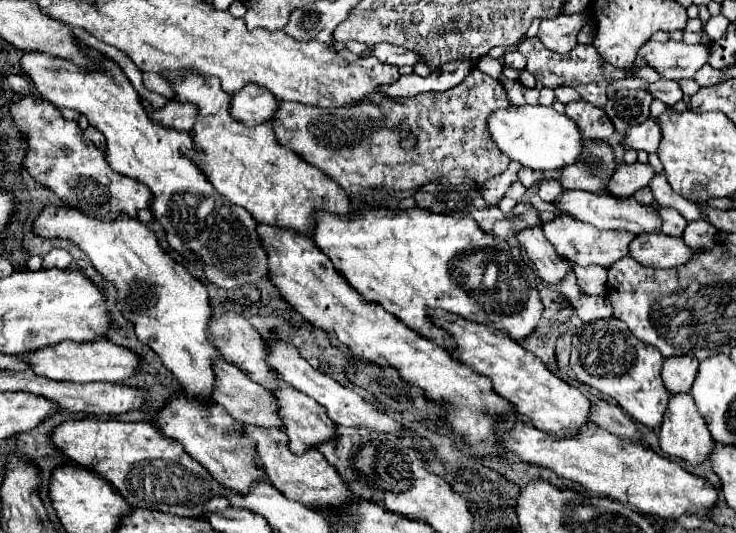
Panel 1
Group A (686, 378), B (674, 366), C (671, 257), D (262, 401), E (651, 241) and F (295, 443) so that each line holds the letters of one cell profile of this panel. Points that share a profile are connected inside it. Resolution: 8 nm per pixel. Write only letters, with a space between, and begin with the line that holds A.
A B
C E
D
F

